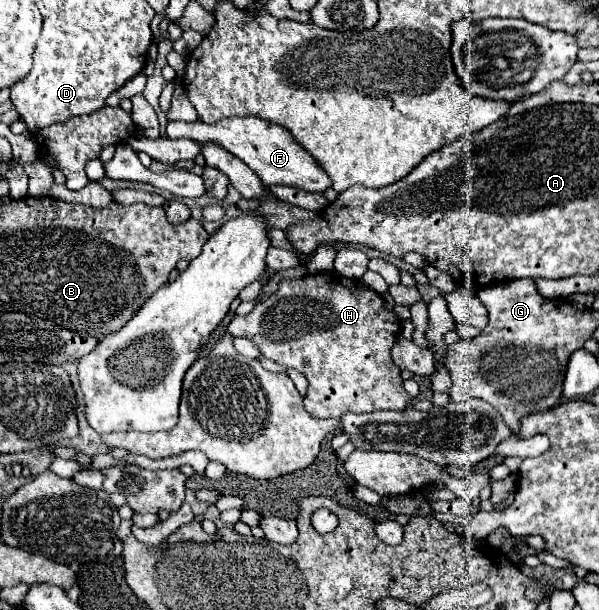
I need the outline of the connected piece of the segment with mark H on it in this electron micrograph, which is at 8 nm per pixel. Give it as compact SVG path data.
M338 272L310 274L304 278L284 278L278 290L266 300L258 302L250 314L236 316L228 332L238 338L252 340L262 356L302 372L308 380L308 394L304 406L314 418L340 418L348 412L362 414L374 410L402 410L412 404L412 396L404 390L400 370L392 364L390 350L396 336L400 336L400 318L394 310L384 306L384 298L368 288L362 280L348 280Z

